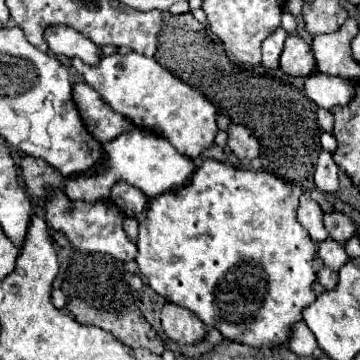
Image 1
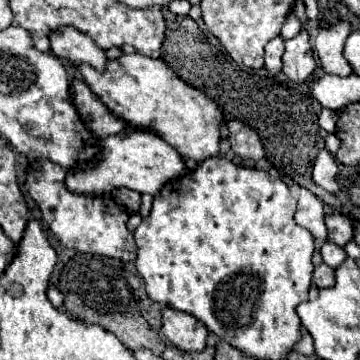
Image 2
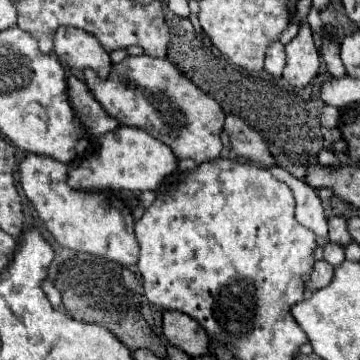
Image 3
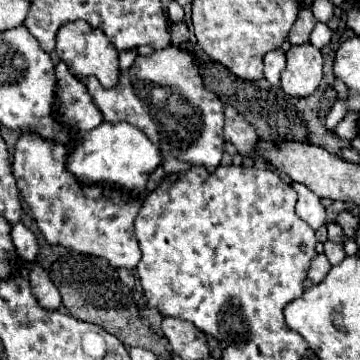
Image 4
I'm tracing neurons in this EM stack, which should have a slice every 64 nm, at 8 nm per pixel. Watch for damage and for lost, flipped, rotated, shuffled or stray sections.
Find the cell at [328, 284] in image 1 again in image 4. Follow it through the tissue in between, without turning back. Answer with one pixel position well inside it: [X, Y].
[321, 267]

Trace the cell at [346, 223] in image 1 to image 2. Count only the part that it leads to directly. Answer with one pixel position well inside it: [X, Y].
[340, 229]

